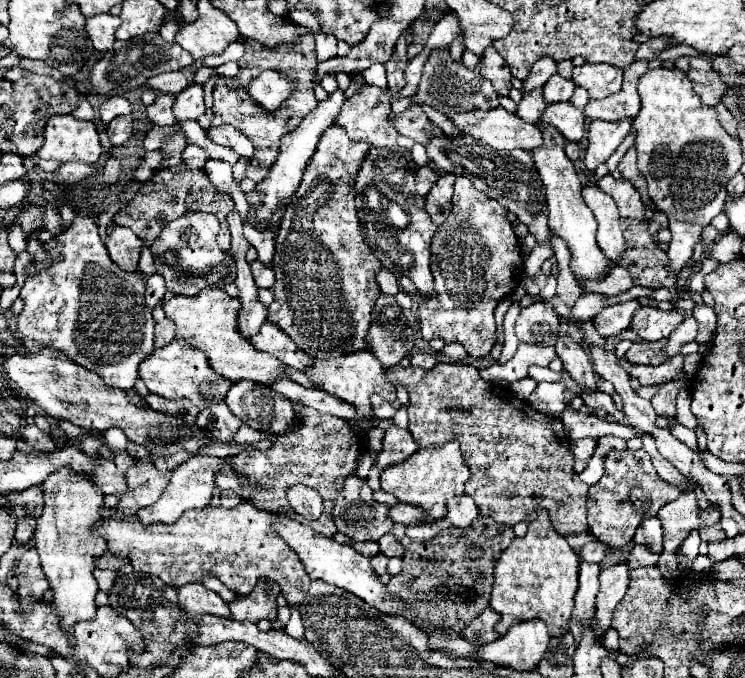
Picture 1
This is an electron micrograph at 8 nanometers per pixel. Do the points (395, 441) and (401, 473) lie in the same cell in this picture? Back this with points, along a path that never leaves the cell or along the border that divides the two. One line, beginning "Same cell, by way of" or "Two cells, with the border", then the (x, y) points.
Two cells, with the border (382, 489), (380, 486), (381, 471), (384, 468), (403, 463), (403, 461), (413, 456), (414, 452), (417, 452), (419, 449)

